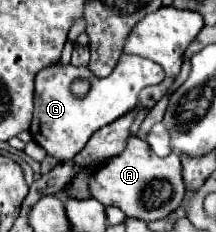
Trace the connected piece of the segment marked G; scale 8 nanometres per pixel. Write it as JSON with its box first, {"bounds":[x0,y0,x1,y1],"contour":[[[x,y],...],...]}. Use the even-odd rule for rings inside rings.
{"bounds":[31,54,163,160],"contour":[[[121,54],[115,70],[107,78],[95,78],[85,66],[55,66],[43,68],[35,78],[35,110],[31,122],[33,140],[45,148],[47,154],[61,160],[71,160],[77,152],[83,150],[87,140],[101,126],[111,124],[119,116],[127,114],[139,104],[139,92],[145,86],[163,80],[163,70],[151,60],[133,54]],[[77,80],[89,80],[91,88],[85,96],[75,96],[71,92],[71,84]]]}

